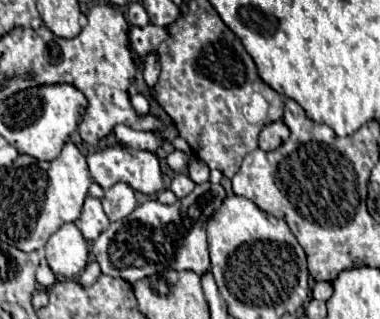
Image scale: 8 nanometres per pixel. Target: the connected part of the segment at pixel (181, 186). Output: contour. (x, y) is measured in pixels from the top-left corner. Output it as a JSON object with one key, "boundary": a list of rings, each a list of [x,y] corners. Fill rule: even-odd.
{"boundary":[[[175,174],[175,178],[171,180],[171,186],[169,188],[171,188],[171,192],[177,198],[183,198],[183,196],[187,196],[195,188],[195,182],[187,174]]]}

